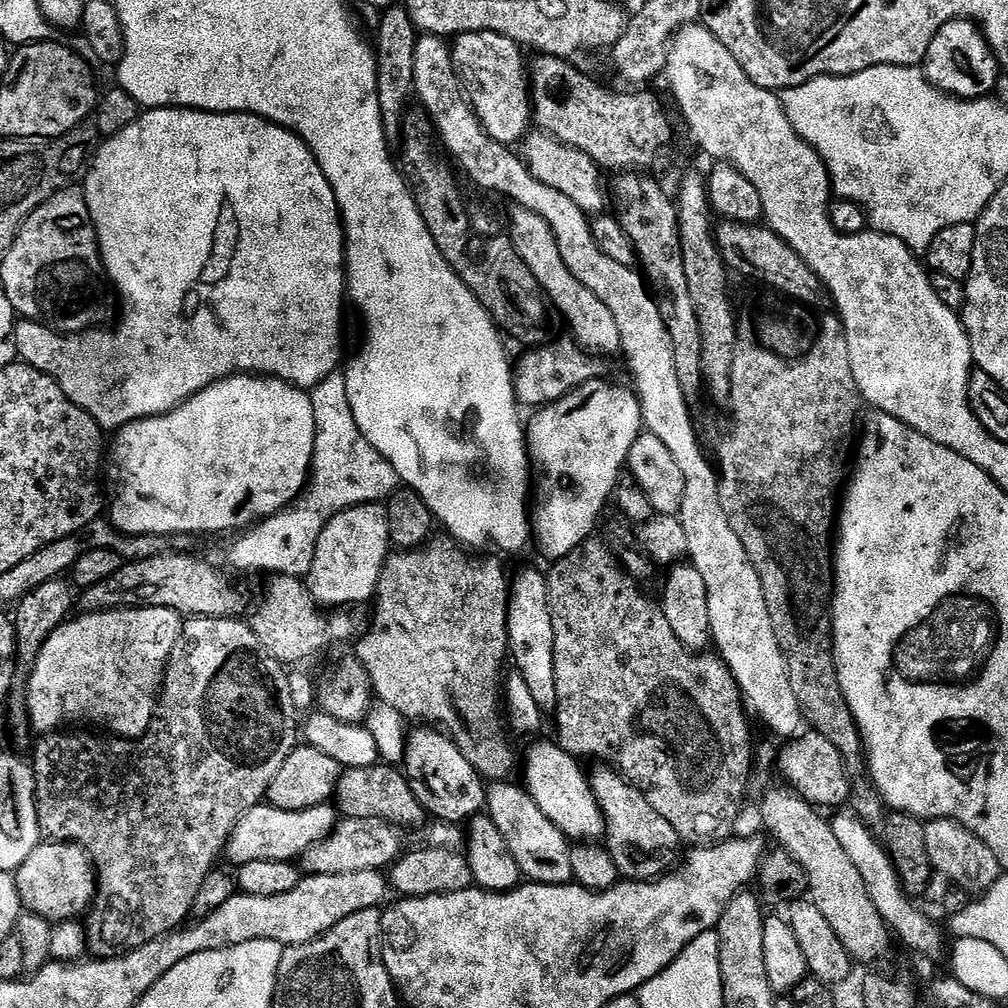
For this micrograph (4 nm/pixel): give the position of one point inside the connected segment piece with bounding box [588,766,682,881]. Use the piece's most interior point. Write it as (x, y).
(642, 844)

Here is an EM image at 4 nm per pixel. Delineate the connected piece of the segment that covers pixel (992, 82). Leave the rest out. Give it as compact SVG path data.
M967 18L951 20L930 42L926 50L926 58L922 65L924 77L937 88L939 92L945 92L947 96L957 96L959 100L979 100L995 93L996 81L1002 76L1000 63L996 61L996 55L992 53L992 47L984 37L983 31L973 21Z

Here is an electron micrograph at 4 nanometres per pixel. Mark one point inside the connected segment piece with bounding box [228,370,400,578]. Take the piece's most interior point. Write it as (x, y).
(346, 471)

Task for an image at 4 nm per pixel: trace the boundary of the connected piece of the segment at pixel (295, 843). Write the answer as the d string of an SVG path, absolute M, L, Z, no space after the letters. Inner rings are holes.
M261 802L253 806L234 826L228 839L226 860L233 866L246 862L274 862L286 860L296 862L304 853L331 836L338 827L338 812L331 803L320 804L306 810L282 810L270 803Z

